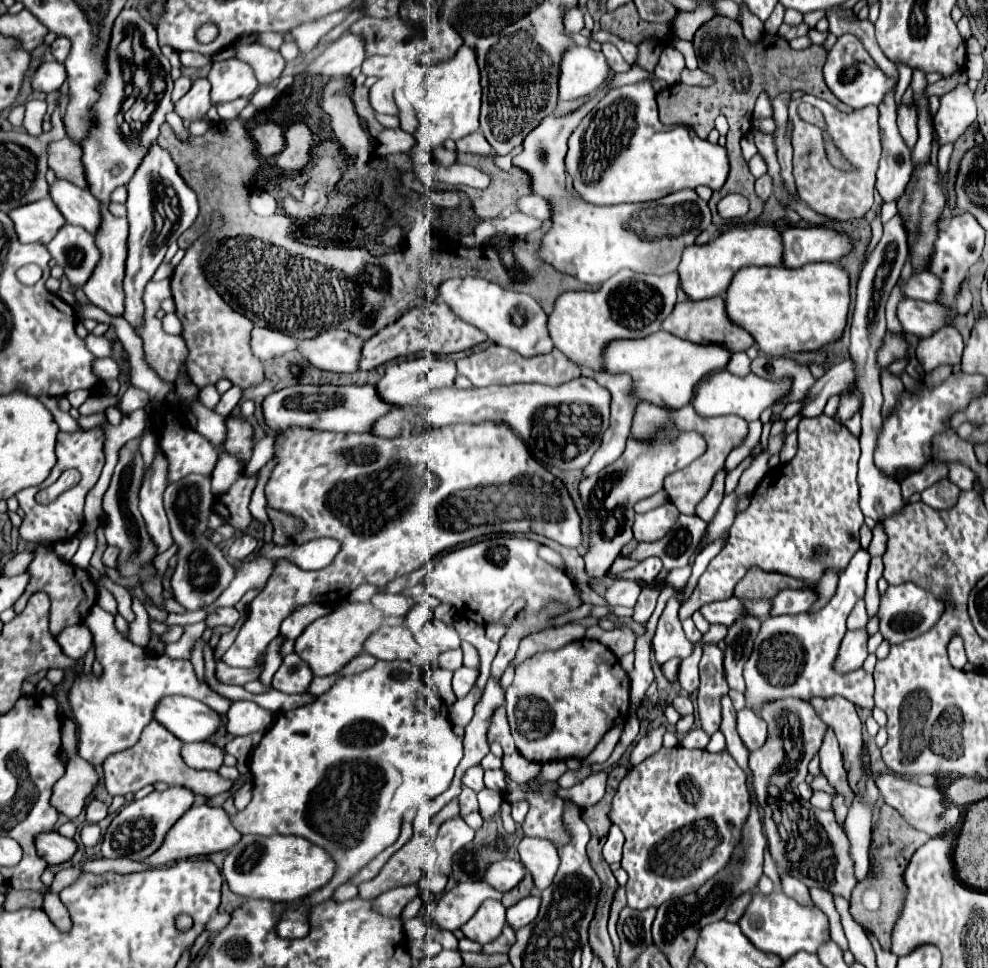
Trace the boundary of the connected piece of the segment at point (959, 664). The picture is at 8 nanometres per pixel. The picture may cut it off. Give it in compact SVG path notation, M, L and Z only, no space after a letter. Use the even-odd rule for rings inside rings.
M954 637L948 645L948 655L950 655L950 663L956 667L956 669L962 669L966 665L966 653L964 653L964 645L962 645L962 639L960 637Z

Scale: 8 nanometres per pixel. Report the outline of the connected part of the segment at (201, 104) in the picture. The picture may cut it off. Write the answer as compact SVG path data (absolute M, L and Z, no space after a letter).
M200 77L200 79L192 81L190 91L176 103L176 113L182 119L196 121L196 119L202 119L208 113L210 107L212 107L212 103L210 103L210 83L208 83L208 79Z

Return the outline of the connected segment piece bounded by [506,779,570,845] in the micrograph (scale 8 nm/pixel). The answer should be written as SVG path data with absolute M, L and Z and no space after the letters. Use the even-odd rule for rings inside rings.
M508 779L508 785L510 785L510 791L506 793L506 799L510 803L516 803L516 801L528 801L530 803L530 811L522 823L524 835L546 837L554 845L568 843L570 835L564 833L564 827L562 827L564 801L554 795L554 791L558 789L556 783L550 783L550 785L536 785L536 783L518 785L518 783ZM524 787L532 787L532 789L536 789L536 793L526 793Z

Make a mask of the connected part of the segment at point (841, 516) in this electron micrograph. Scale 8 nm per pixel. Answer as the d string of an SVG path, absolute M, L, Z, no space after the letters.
M820 415L820 417L812 417L812 419L808 419L808 417L802 419L800 425L798 425L798 453L796 453L796 457L794 457L790 463L786 463L786 465L780 465L780 467L776 467L776 469L770 469L768 475L764 475L764 479L758 483L756 491L752 493L752 499L750 499L748 509L746 509L744 513L736 515L736 521L734 521L734 525L730 527L728 543L726 543L724 549L710 561L706 573L702 573L702 577L700 577L696 589L692 591L690 599L682 603L682 607L680 607L680 621L692 617L694 611L698 611L698 609L700 609L702 605L706 605L706 603L714 603L714 601L732 597L736 583L746 575L746 571L748 571L752 565L758 565L758 567L764 569L764 571L776 571L776 573L784 573L784 575L802 579L806 585L816 583L816 581L822 577L822 573L824 573L826 569L830 569L830 567L834 567L834 569L838 569L838 571L844 571L844 567L848 565L848 561L852 559L852 555L860 549L858 529L860 529L860 525L864 523L864 515L862 515L860 505L858 505L858 497L860 497L860 495L858 495L858 481L856 481L856 473L858 473L858 457L860 457L860 443L858 443L858 437L854 437L844 425L836 423L836 421L834 421L832 417L828 417L828 415Z

